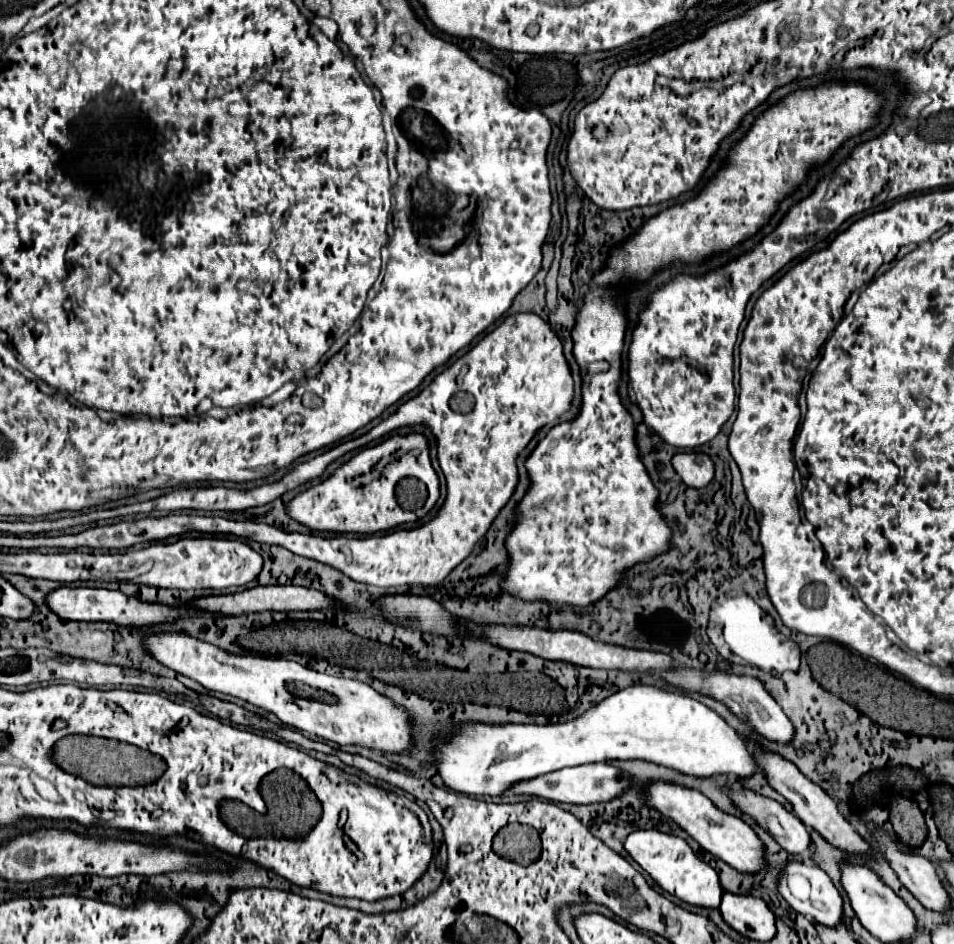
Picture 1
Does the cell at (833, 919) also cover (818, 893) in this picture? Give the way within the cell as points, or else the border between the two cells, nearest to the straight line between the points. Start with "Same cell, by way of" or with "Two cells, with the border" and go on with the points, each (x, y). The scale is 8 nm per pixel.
Same cell, by way of (829, 902)

